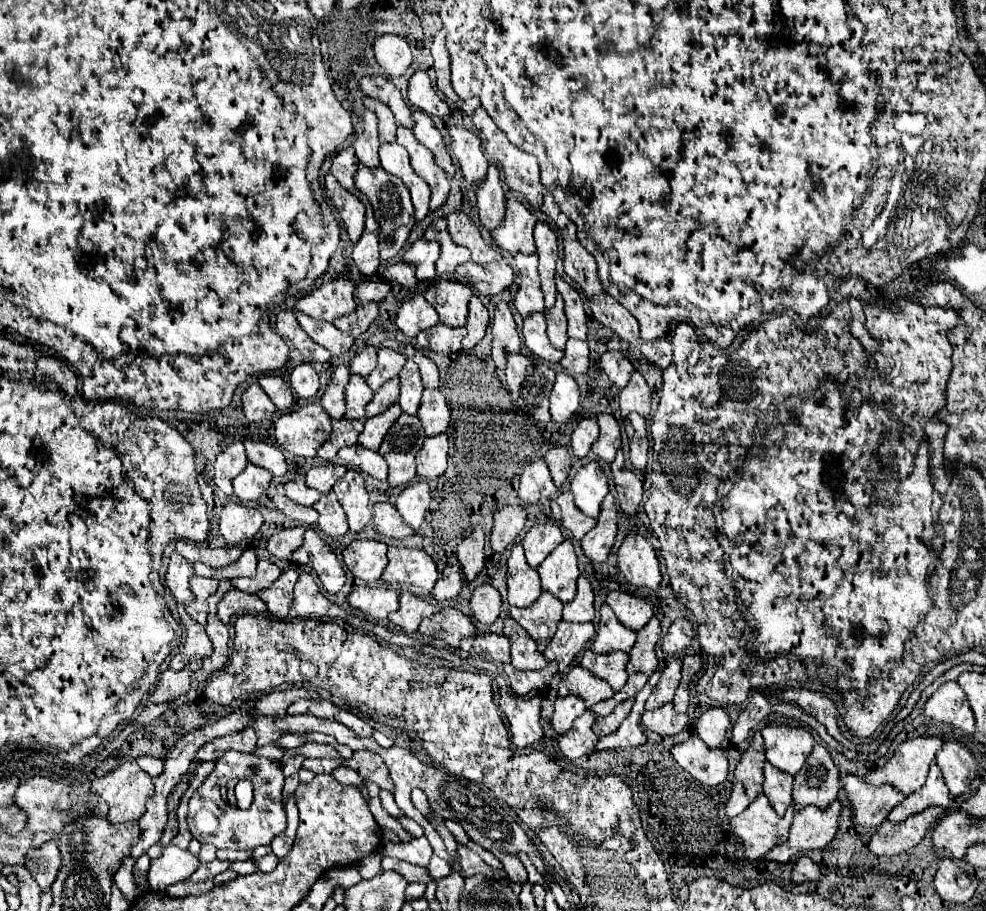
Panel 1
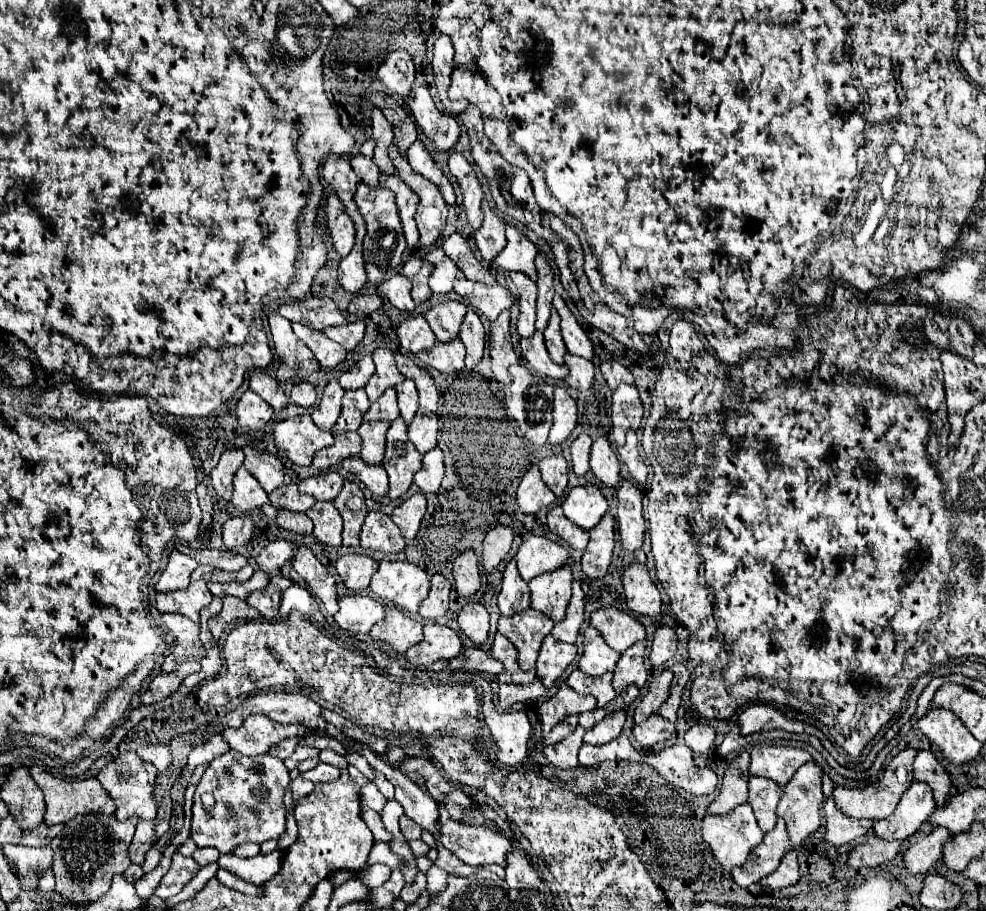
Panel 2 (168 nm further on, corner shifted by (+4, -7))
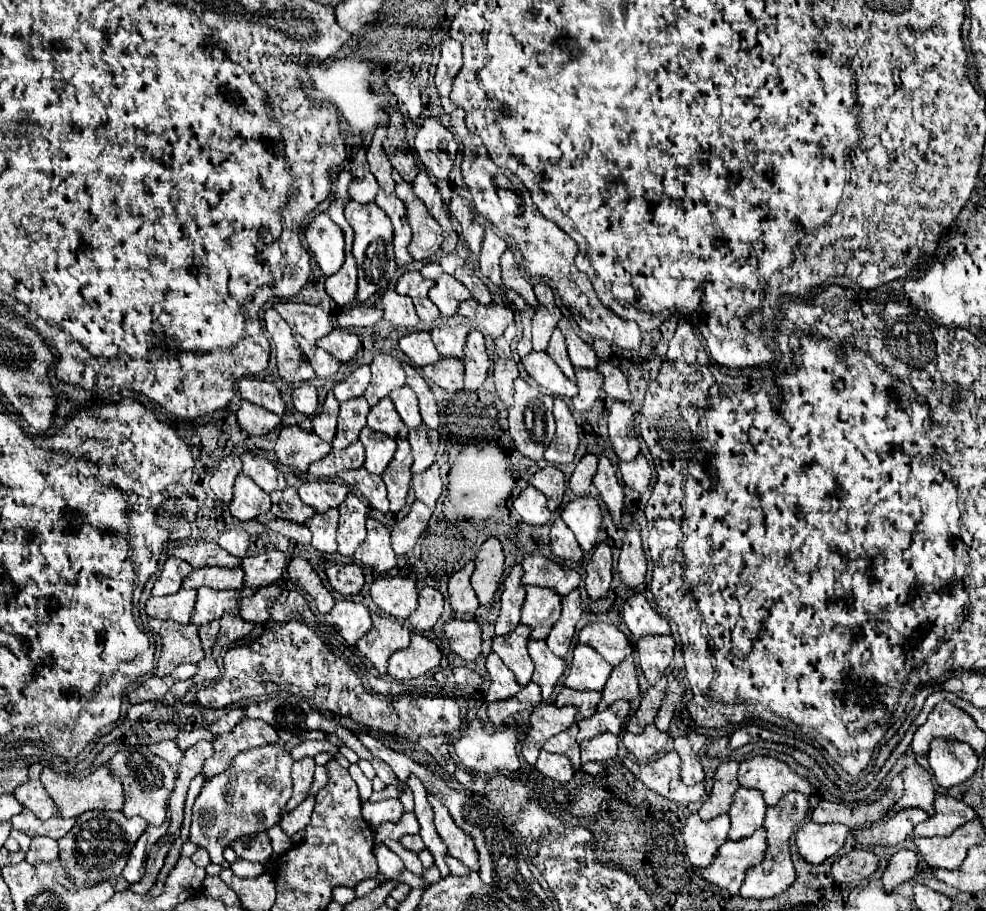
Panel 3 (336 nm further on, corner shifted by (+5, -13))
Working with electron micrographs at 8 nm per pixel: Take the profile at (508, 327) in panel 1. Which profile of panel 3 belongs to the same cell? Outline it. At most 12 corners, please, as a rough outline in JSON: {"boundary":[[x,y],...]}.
{"boundary":[[515,324],[494,342],[494,385],[508,408],[519,377],[510,349]]}

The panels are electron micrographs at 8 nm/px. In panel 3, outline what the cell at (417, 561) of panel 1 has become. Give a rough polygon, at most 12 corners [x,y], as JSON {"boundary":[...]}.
{"boundary":[[380,576],[370,596],[378,608],[408,620],[418,608],[412,578]]}

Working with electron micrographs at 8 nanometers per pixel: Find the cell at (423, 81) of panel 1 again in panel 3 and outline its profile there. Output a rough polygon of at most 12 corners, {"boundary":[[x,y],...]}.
{"boundary":[[434,116],[422,120],[416,152],[436,178],[448,178],[458,144]]}

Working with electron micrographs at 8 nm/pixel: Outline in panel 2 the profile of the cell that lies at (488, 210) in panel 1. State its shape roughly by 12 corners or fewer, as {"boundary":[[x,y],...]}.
{"boundary":[[485,208],[475,244],[483,260],[503,250],[505,222]]}

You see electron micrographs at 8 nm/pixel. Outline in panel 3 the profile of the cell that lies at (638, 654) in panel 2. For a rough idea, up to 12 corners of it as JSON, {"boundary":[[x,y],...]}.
{"boundary":[[632,656],[614,666],[602,690],[598,710],[624,698],[634,700],[638,690]]}

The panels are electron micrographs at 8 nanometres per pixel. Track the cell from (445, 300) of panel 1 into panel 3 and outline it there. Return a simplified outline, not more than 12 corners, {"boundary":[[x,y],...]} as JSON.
{"boundary":[[464,324],[434,328],[440,354],[462,358],[470,328]]}

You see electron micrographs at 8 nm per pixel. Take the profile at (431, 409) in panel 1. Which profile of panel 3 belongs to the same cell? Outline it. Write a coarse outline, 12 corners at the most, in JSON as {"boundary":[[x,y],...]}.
{"boundary":[[426,424],[410,430],[412,474],[434,462],[438,432]]}

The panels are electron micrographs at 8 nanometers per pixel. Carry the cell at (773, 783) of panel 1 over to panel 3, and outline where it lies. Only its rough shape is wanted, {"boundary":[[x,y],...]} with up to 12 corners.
{"boundary":[[738,788],[730,808],[730,840],[762,828],[766,802],[754,788]]}

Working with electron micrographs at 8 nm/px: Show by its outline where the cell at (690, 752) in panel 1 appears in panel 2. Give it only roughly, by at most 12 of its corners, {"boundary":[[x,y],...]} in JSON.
{"boundary":[[685,744],[655,756],[635,754],[671,786],[689,794],[713,794],[717,776],[695,766]]}

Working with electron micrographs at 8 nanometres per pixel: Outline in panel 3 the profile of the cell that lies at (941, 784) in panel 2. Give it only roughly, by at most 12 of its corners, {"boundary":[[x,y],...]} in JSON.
{"boundary":[[914,762],[902,770],[904,796],[888,812],[914,806],[934,814],[930,772]]}

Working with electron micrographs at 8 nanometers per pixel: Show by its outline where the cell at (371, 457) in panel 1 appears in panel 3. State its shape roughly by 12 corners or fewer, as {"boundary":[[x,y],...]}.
{"boundary":[[366,468],[342,470],[346,484],[372,508],[388,512],[386,484]]}

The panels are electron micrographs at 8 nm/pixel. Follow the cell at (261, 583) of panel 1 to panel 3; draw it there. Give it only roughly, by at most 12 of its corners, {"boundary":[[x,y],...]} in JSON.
{"boundary":[[198,588],[192,622],[208,624],[238,614],[238,602],[254,588]]}

